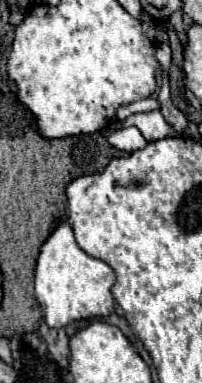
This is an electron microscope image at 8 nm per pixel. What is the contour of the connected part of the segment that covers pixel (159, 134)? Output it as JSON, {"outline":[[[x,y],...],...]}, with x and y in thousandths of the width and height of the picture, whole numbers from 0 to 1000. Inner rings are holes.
{"outline":[[[733,290],[733,295],[663,295],[644,305],[624,305],[614,316],[584,316],[564,311],[525,337],[515,337],[515,352],[554,352],[564,342],[584,337],[614,337],[614,332],[683,332],[703,342],[703,352],[733,363],[733,368],[782,368],[782,363],[822,363],[822,358],[891,358],[891,347],[871,347],[871,337],[822,321],[812,300],[792,290]]]}

